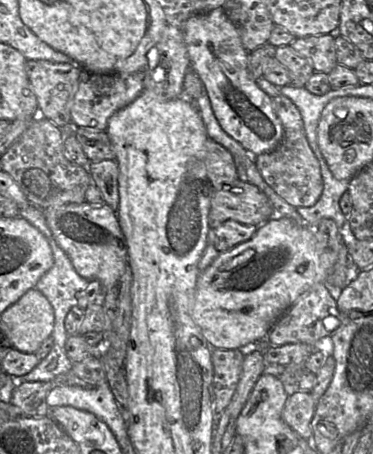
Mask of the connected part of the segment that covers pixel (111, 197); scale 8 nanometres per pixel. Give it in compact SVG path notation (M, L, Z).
M102 160L88 165L91 180L102 193L105 204L117 212L119 207L119 167L115 160Z

